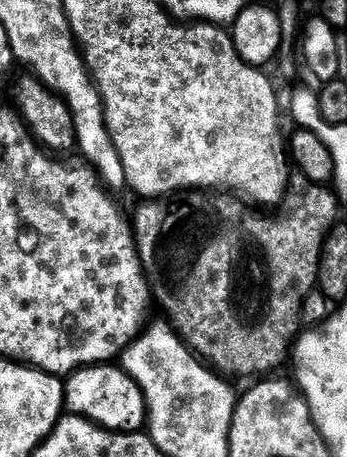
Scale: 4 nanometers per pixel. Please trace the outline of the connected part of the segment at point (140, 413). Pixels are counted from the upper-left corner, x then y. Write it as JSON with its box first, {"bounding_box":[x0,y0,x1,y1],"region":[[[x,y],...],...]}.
{"bounding_box":[64,365,148,433],"region":[[[118,365],[82,367],[74,372],[64,383],[64,407],[69,414],[79,415],[82,419],[88,419],[91,423],[97,423],[98,426],[115,433],[138,433],[148,423],[144,393],[139,389],[138,382]]]}

